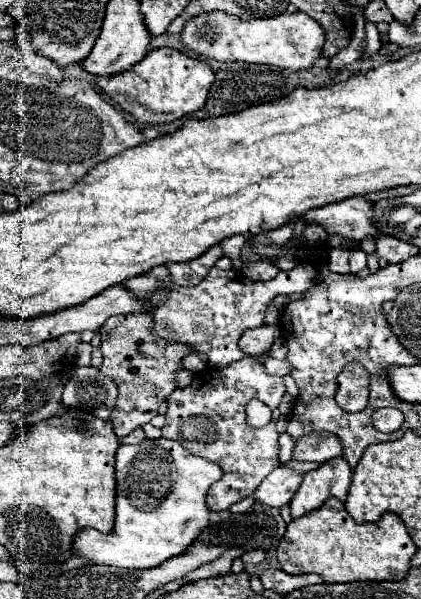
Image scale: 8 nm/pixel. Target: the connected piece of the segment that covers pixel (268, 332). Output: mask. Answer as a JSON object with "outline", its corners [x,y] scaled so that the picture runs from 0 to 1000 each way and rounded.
{"outline":[[[629,543],[601,553],[582,553],[582,559],[572,563],[572,586],[587,593],[625,593],[644,583],[648,569],[653,569],[653,553],[663,553],[663,546],[653,543]]]}

